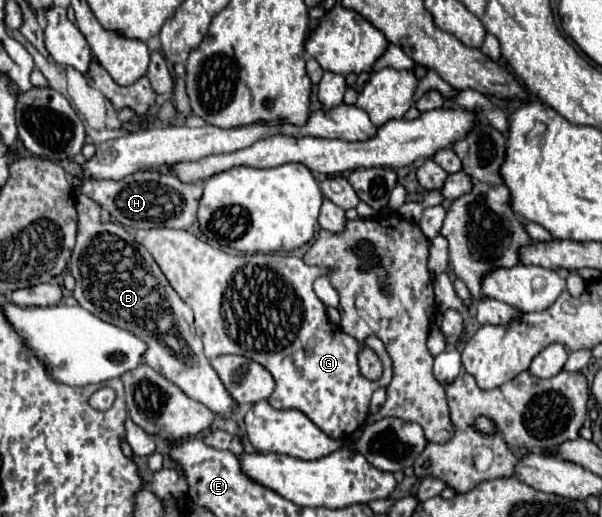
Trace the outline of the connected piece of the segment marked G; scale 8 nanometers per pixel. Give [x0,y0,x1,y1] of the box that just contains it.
[136,229,392,439]

